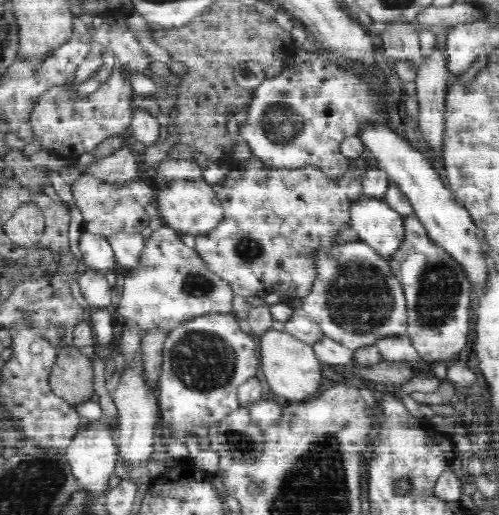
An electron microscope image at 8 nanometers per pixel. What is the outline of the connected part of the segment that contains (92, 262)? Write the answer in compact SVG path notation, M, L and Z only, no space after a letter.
M83 232L78 247L83 256L81 265L86 269L104 274L117 264L113 248L101 235Z

